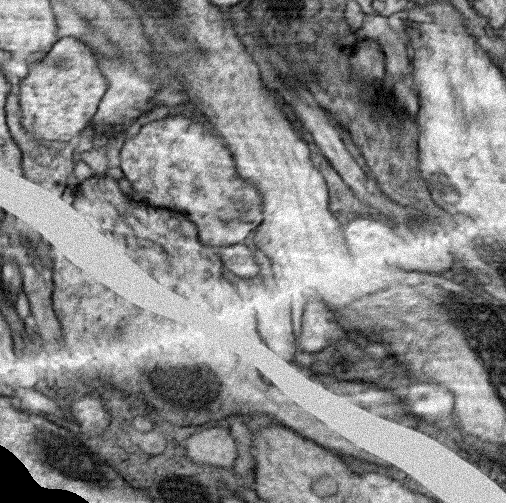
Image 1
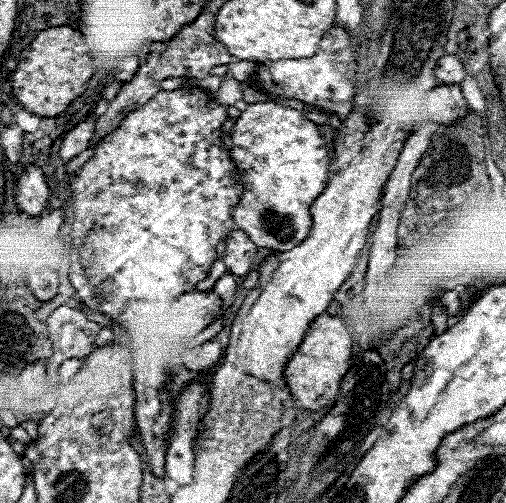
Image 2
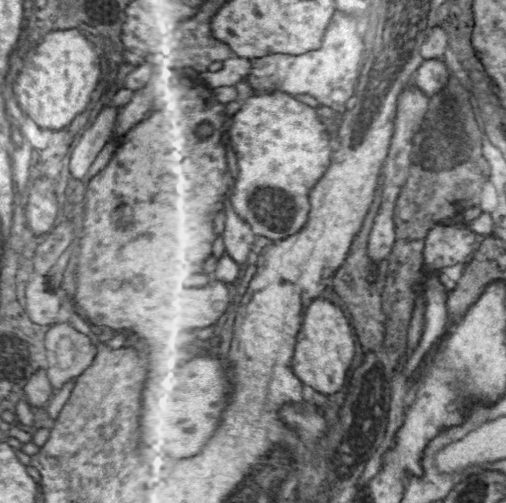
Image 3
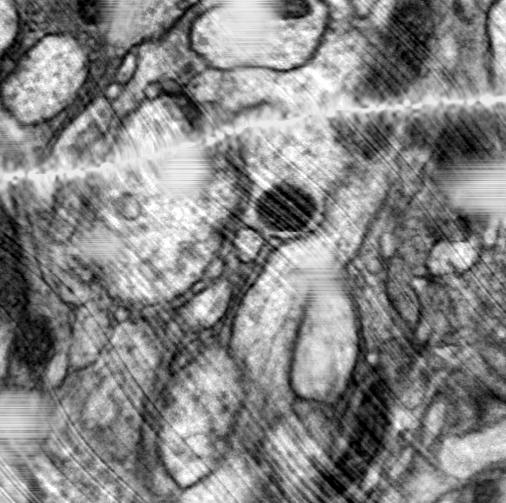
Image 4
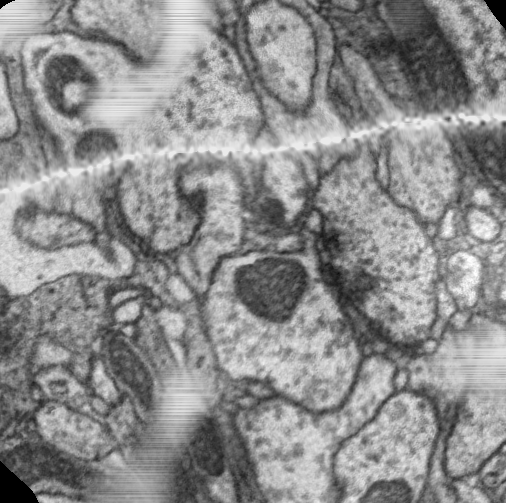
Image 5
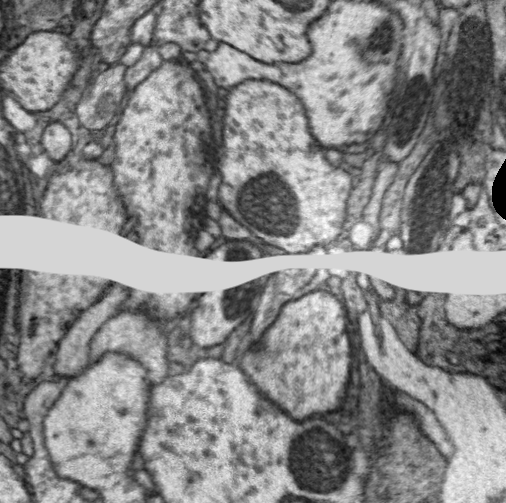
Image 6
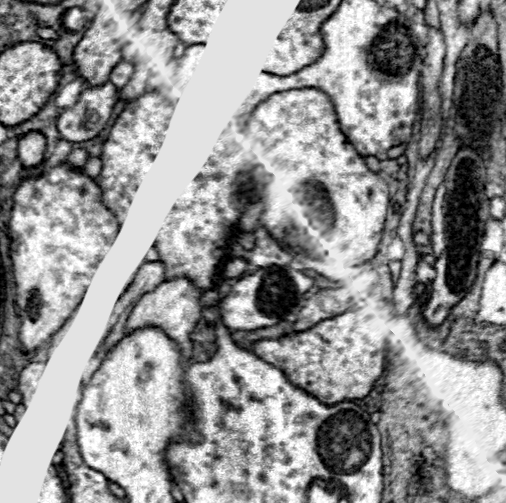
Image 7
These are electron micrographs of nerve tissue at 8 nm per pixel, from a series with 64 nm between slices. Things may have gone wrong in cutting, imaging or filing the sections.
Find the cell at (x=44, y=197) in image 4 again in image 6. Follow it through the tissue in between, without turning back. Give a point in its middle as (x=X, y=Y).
(x=57, y=141)

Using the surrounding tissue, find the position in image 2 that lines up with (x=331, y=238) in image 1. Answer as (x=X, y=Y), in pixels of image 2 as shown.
(x=309, y=318)

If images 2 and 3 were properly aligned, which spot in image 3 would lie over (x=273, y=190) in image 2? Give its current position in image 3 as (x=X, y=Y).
(x=269, y=176)

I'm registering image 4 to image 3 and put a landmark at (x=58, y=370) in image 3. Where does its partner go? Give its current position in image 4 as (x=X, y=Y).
(x=77, y=354)

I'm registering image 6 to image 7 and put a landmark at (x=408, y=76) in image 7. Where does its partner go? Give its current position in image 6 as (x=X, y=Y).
(x=395, y=61)

